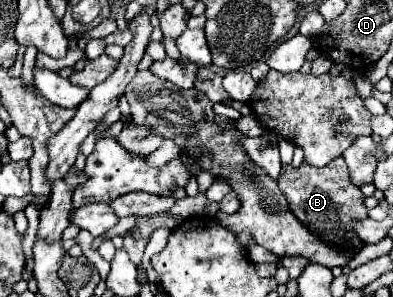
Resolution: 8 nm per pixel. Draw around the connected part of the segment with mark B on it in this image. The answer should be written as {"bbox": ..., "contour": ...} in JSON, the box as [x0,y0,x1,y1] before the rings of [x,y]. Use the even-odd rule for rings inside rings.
{"bbox":[277,157,367,257],"contour":[[[337,157],[335,161],[331,161],[325,167],[313,167],[313,165],[303,163],[299,169],[293,169],[291,165],[285,165],[281,169],[277,183],[289,201],[291,213],[311,233],[321,237],[321,241],[333,243],[341,251],[351,253],[351,257],[355,255],[355,251],[361,249],[363,241],[357,235],[353,235],[351,225],[355,225],[357,221],[363,221],[367,217],[367,207],[363,203],[361,189],[357,185],[353,185],[349,179],[349,171],[347,171],[343,157]]]}

